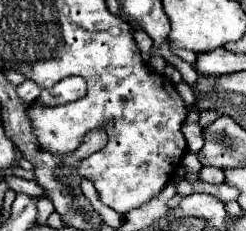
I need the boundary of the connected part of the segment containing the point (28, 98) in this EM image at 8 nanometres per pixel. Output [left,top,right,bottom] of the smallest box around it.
[16,81,42,107]

